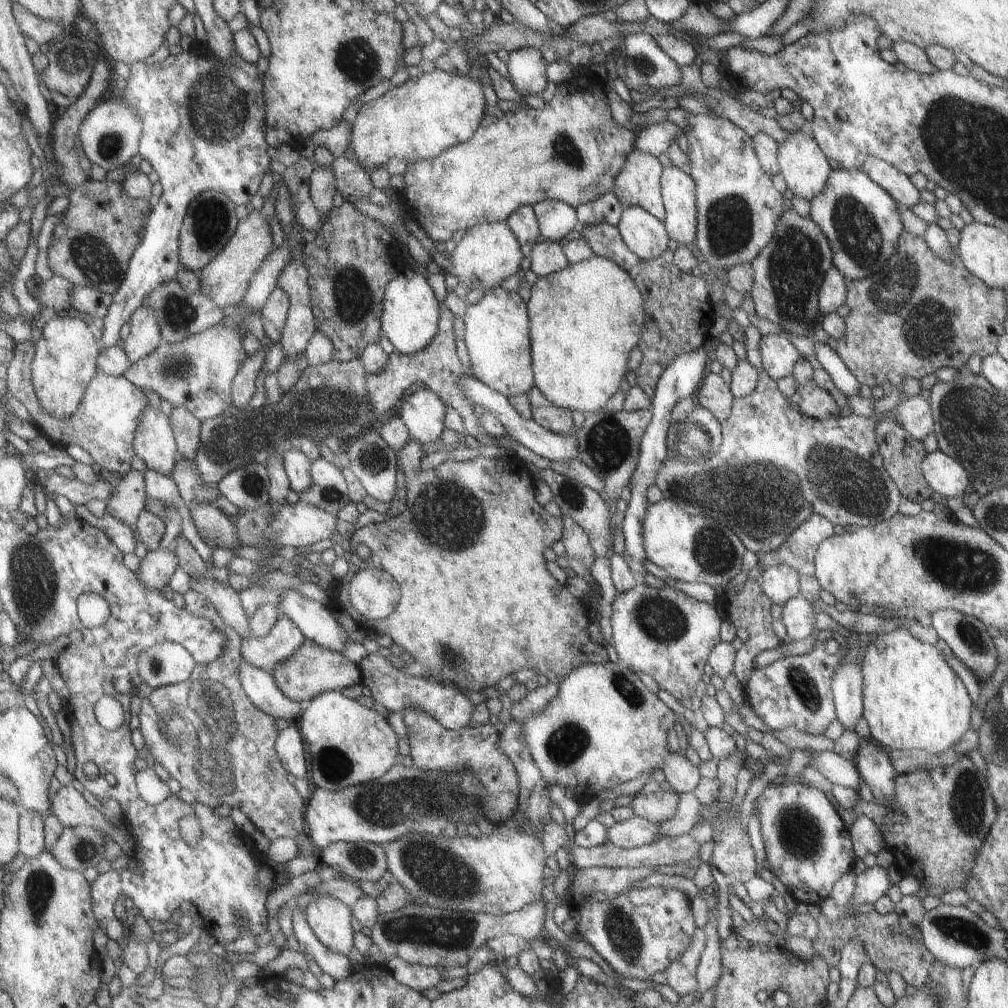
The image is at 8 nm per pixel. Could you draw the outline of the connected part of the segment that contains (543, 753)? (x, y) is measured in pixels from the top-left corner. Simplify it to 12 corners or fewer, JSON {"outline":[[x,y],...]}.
{"outline":[[611,658],[521,722],[542,779],[598,797],[651,768],[676,793],[678,716]]}

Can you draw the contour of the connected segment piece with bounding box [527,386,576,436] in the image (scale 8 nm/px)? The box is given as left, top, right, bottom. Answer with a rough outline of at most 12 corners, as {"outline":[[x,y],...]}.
{"outline":[[534,386],[531,419],[553,434],[575,434],[572,411],[556,407]]}

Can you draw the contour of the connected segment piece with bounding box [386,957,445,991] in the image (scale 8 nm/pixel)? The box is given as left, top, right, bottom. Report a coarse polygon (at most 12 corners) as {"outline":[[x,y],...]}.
{"outline":[[399,957],[386,966],[400,984],[420,991],[445,980],[438,968]]}

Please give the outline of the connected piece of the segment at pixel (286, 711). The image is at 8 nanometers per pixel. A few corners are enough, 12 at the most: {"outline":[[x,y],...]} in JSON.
{"outline":[[241,660],[245,692],[261,710],[298,722],[306,704],[275,674]]}

